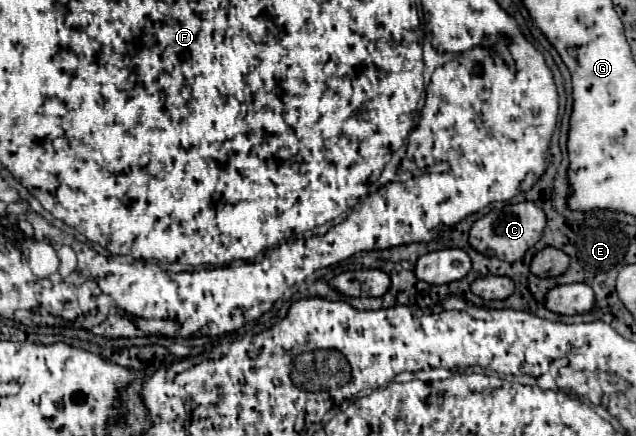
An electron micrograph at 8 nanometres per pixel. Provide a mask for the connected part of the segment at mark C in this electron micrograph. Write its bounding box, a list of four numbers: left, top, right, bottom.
[468,203,546,261]

